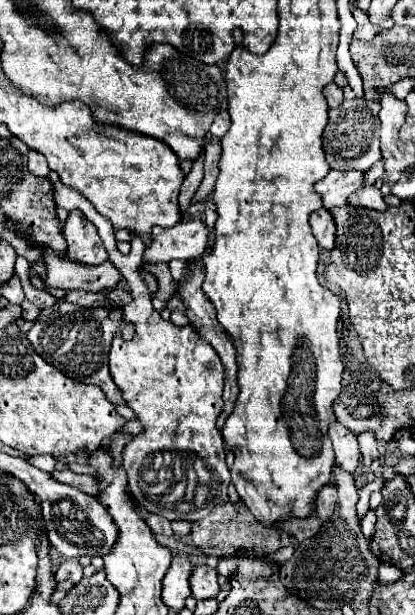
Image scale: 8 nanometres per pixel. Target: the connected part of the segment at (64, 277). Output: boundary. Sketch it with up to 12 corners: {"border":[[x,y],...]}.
{"border":[[44,249],[46,286],[90,292],[124,280],[110,260],[84,266]]}

